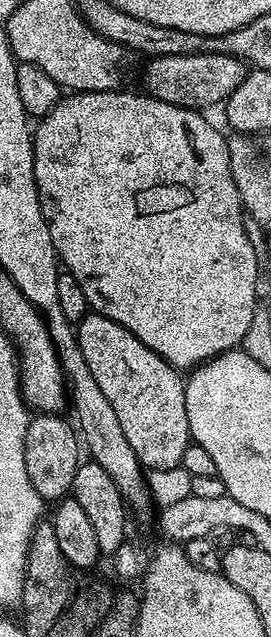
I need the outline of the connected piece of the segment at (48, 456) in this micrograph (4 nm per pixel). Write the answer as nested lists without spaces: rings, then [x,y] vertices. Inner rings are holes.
[[[40,412],[32,416],[27,423],[25,431],[25,443],[21,454],[21,469],[25,474],[25,480],[29,486],[30,492],[36,497],[42,497],[44,502],[55,503],[70,494],[73,487],[73,475],[77,475],[77,467],[81,463],[79,449],[81,453],[81,438],[77,432],[76,426],[70,420],[66,421],[66,416],[53,413]]]

